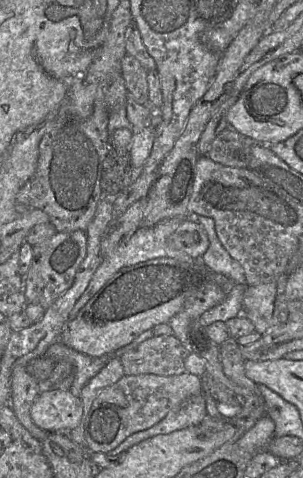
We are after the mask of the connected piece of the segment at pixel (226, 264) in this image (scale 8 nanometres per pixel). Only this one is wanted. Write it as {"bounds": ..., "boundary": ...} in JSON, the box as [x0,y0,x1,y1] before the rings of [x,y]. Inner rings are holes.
{"bounds":[190,214,246,284],"boundary":[[[190,214],[190,216],[199,222],[209,239],[209,247],[201,257],[204,264],[214,272],[227,276],[235,284],[246,284],[244,268],[222,245],[216,232],[214,219],[198,214]]]}

